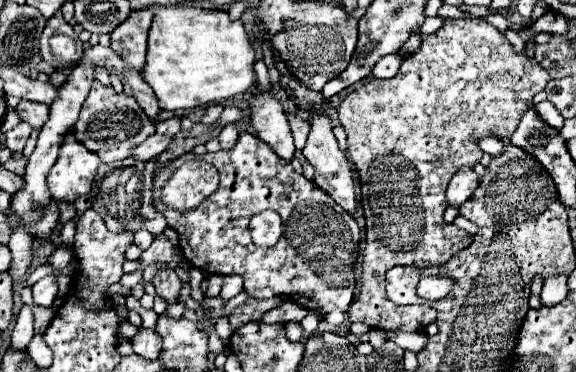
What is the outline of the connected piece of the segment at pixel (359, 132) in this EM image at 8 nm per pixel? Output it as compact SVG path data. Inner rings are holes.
M446 18L442 28L434 34L428 34L422 38L422 44L420 48L406 56L400 64L400 70L394 78L390 80L370 80L368 84L360 86L356 92L348 94L342 104L340 104L340 124L344 126L346 130L346 136L348 136L348 158L354 162L358 174L360 174L360 192L362 192L362 208L364 208L364 216L366 216L366 234L368 234L368 240L366 240L366 248L364 248L364 262L362 262L362 268L364 268L364 280L362 280L362 288L358 290L358 296L354 298L354 302L350 304L350 310L348 310L348 318L350 322L364 322L372 328L382 328L382 330L406 330L406 332L424 332L424 328L428 324L432 324L437 318L435 309L428 308L428 306L399 306L394 304L392 300L386 298L386 272L388 268L396 266L396 264L444 264L448 262L448 258L452 258L454 254L458 254L462 248L470 246L472 244L472 236L466 232L466 230L460 230L458 226L450 226L446 224L444 220L444 210L448 208L448 202L446 202L446 188L448 188L448 182L450 178L454 176L454 172L462 166L474 166L480 158L482 158L482 150L478 148L478 140L480 138L486 138L486 136L494 136L494 138L504 138L504 136L512 136L514 130L518 128L520 124L520 118L522 118L522 110L530 108L532 106L532 98L536 92L544 90L548 84L548 74L546 70L536 62L536 60L530 60L526 54L516 54L512 44L506 40L506 36L502 36L492 24L484 22L484 20L472 20L472 18L460 18L460 20L454 20L454 18Z

